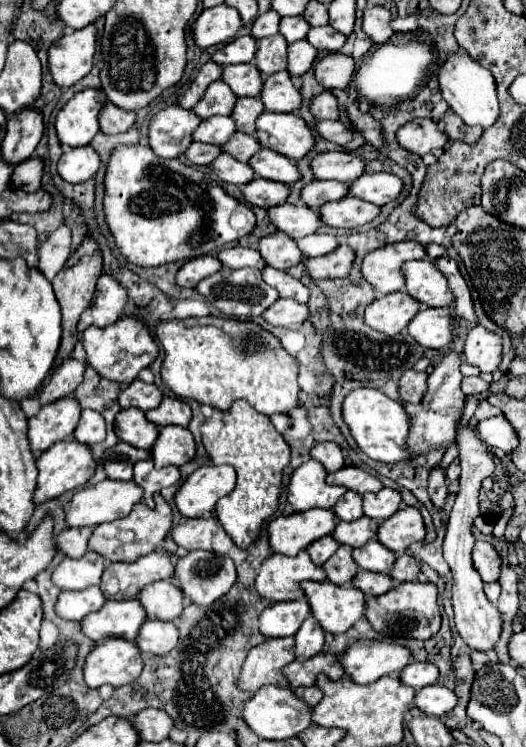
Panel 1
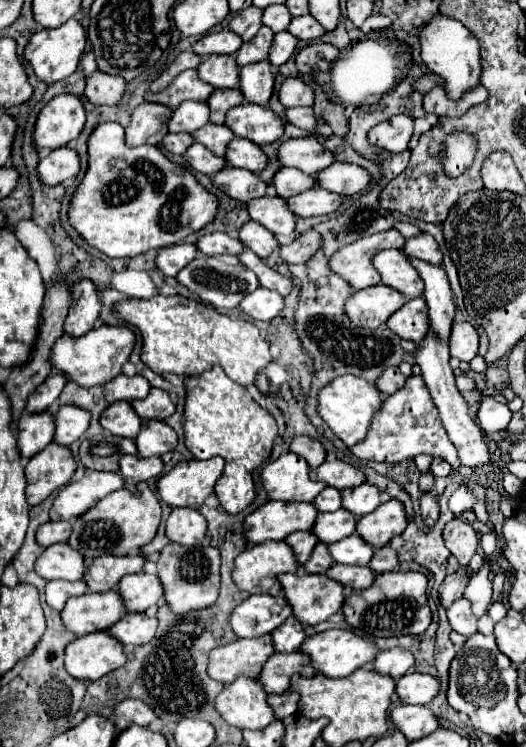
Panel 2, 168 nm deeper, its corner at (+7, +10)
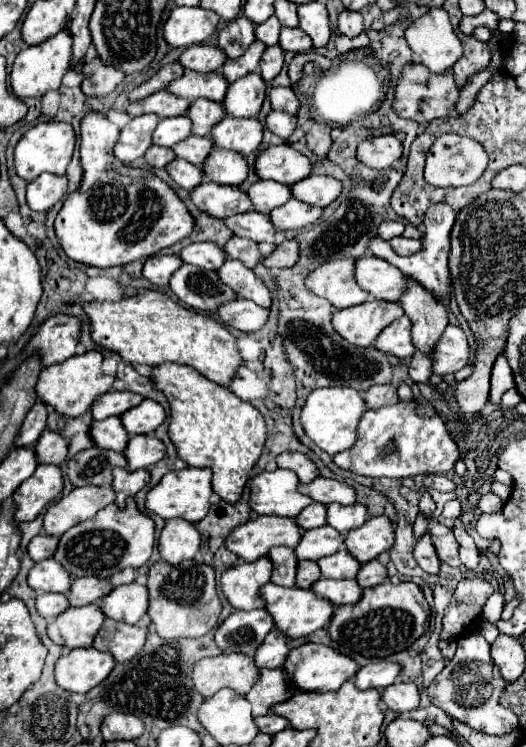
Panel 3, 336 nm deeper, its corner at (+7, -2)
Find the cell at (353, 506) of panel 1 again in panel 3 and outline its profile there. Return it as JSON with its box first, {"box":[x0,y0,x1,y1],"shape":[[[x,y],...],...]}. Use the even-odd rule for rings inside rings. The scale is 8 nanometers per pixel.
{"box":[294,502,326,530],"shape":[[[314,502],[308,508],[304,508],[304,512],[300,512],[300,516],[296,516],[294,520],[302,530],[324,526],[326,524],[326,506]]]}

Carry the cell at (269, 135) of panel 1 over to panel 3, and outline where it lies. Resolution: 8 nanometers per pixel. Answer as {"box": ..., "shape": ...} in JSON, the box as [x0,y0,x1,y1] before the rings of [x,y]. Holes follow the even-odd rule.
{"box":[210,116,262,156],"shape":[[[226,116],[216,124],[210,132],[210,140],[214,146],[224,150],[234,150],[242,156],[254,152],[254,148],[262,142],[262,124],[256,118],[230,118]]]}

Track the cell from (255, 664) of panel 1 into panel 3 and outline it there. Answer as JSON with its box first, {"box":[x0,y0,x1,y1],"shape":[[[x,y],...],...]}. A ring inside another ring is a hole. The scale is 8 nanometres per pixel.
{"box":[192,654,258,698],"shape":[[[220,654],[214,658],[202,658],[192,668],[194,688],[210,698],[222,688],[246,694],[256,682],[258,668],[252,658],[244,654]]]}

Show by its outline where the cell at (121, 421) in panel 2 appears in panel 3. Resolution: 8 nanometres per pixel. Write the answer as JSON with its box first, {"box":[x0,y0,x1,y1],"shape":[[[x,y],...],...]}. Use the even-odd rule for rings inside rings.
{"box":[90,416,128,452],"shape":[[[110,416],[102,422],[92,422],[90,436],[92,436],[94,444],[104,450],[124,452],[124,448],[128,444],[128,432],[124,430],[120,418],[116,418],[116,416]]]}

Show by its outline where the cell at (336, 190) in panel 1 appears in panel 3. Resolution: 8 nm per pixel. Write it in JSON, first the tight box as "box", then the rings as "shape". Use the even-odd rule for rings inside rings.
{"box":[248,180,292,214],"shape":[[[258,180],[248,188],[248,196],[252,200],[252,210],[262,212],[262,214],[270,214],[272,208],[282,206],[286,200],[292,198],[290,188],[274,182],[274,180]]]}

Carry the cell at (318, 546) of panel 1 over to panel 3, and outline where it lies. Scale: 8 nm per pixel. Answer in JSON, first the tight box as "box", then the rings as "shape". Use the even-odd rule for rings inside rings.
{"box":[268,546,296,586],"shape":[[[278,546],[272,548],[268,552],[268,558],[272,562],[272,584],[280,584],[280,586],[294,586],[296,580],[296,556],[292,552],[292,548],[286,546]]]}

